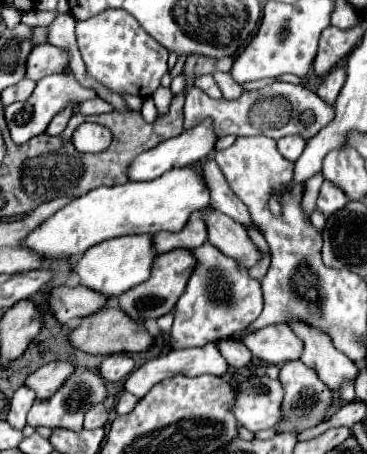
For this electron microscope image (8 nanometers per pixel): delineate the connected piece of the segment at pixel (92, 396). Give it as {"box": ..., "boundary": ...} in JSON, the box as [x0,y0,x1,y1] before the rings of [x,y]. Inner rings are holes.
{"box":[28,369,108,431],"boundary":[[[76,369],[74,375],[70,375],[70,379],[66,379],[66,383],[50,397],[44,401],[36,401],[32,405],[32,409],[28,411],[28,425],[32,427],[62,427],[62,429],[70,429],[70,431],[82,431],[82,423],[84,423],[84,413],[96,405],[96,403],[104,403],[108,397],[106,391],[106,381],[102,379],[102,375],[90,369]]]}

